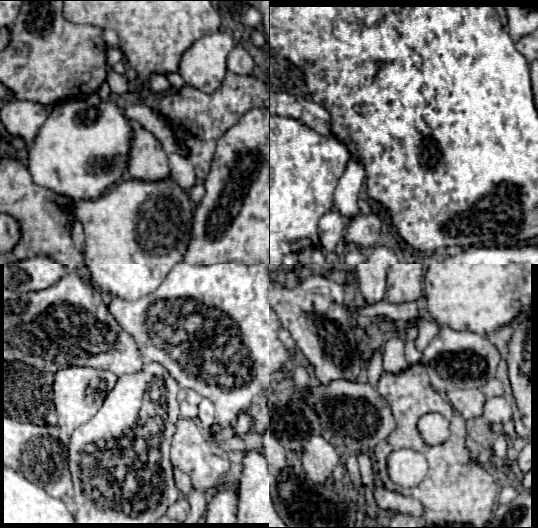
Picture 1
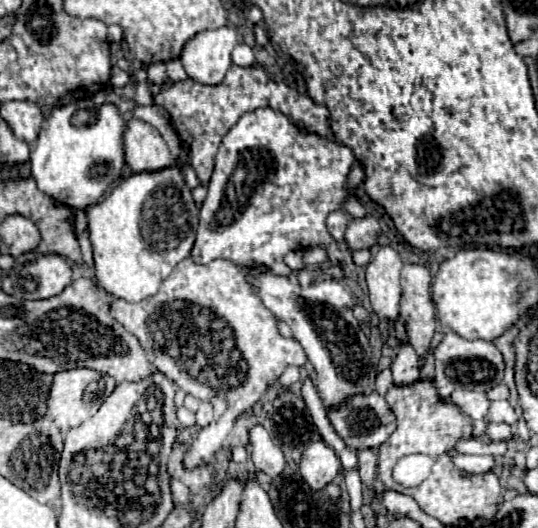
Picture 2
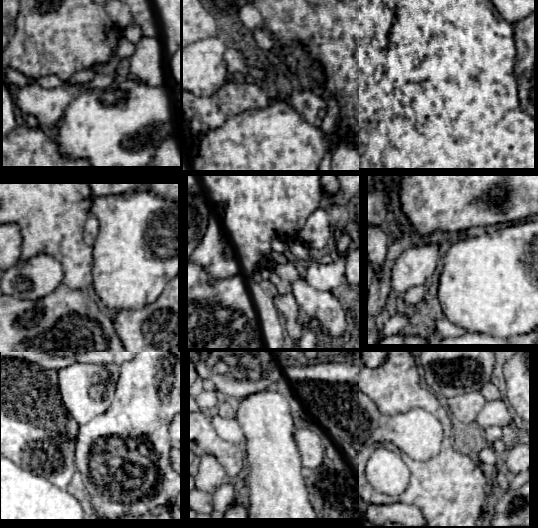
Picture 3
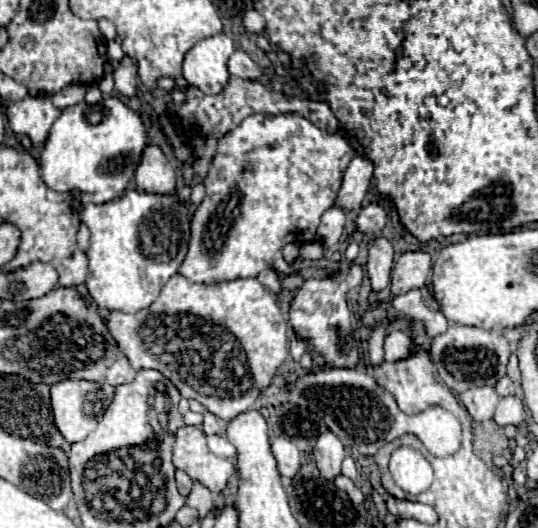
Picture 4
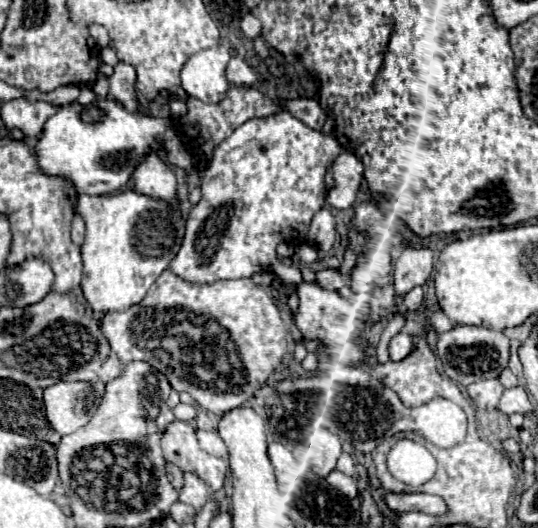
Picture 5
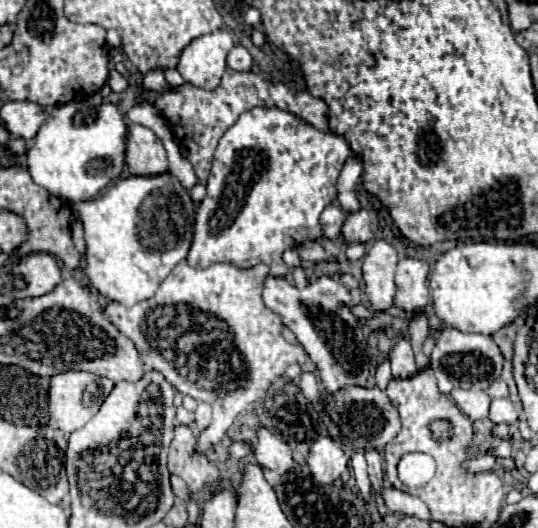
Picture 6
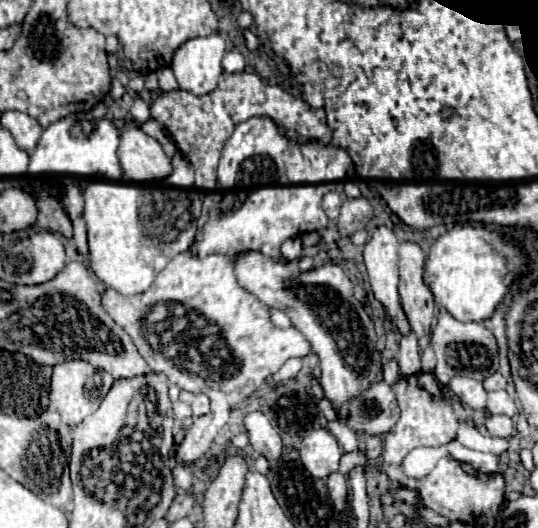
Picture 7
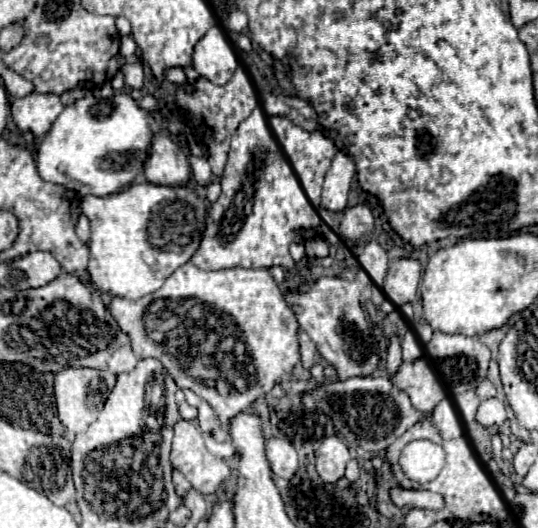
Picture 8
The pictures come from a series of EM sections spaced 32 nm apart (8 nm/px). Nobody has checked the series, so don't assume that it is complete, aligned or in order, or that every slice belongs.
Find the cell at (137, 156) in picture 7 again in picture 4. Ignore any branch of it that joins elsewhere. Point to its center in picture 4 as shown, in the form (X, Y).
(155, 174)

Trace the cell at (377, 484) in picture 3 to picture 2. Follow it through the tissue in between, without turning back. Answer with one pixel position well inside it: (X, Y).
(411, 471)

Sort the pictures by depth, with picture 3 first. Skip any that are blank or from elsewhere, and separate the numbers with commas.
3, 5, 4, 8, 1, 6, 2, 7

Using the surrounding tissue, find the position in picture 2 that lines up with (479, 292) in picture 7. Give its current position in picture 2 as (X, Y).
(486, 313)

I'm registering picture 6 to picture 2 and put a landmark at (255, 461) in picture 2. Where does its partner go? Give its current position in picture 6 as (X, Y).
(257, 457)

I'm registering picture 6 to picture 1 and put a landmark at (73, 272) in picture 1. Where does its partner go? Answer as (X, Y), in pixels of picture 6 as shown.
(70, 277)

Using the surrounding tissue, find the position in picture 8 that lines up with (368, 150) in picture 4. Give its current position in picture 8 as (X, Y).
(351, 144)

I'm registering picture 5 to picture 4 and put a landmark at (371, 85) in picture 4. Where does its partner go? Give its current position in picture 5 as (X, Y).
(359, 81)

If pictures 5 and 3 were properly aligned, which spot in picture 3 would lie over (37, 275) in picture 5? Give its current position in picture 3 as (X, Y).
(48, 271)

